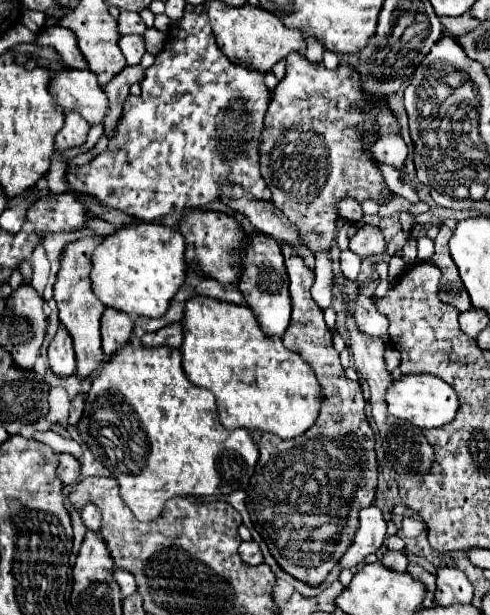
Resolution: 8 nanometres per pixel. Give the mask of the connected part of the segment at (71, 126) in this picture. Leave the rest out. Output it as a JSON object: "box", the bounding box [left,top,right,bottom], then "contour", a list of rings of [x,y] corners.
{"box":[55,112,91,152],"contour":[[[67,112],[63,128],[55,136],[55,150],[61,152],[61,150],[67,150],[67,148],[81,146],[87,140],[89,128],[91,126],[85,122],[83,116],[79,116],[77,112]]]}

